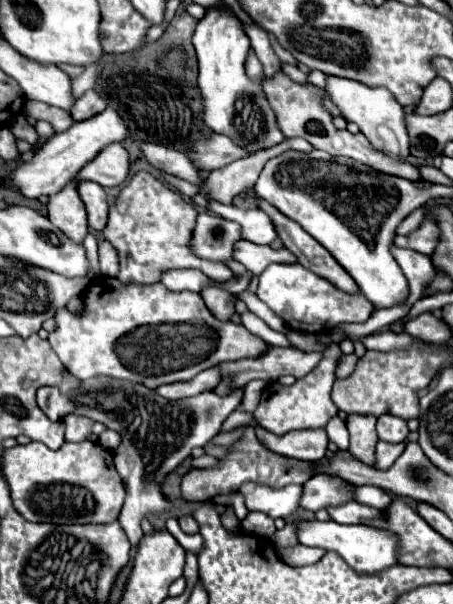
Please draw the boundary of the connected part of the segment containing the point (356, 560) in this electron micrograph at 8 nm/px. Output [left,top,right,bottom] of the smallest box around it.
[295,520,399,574]

